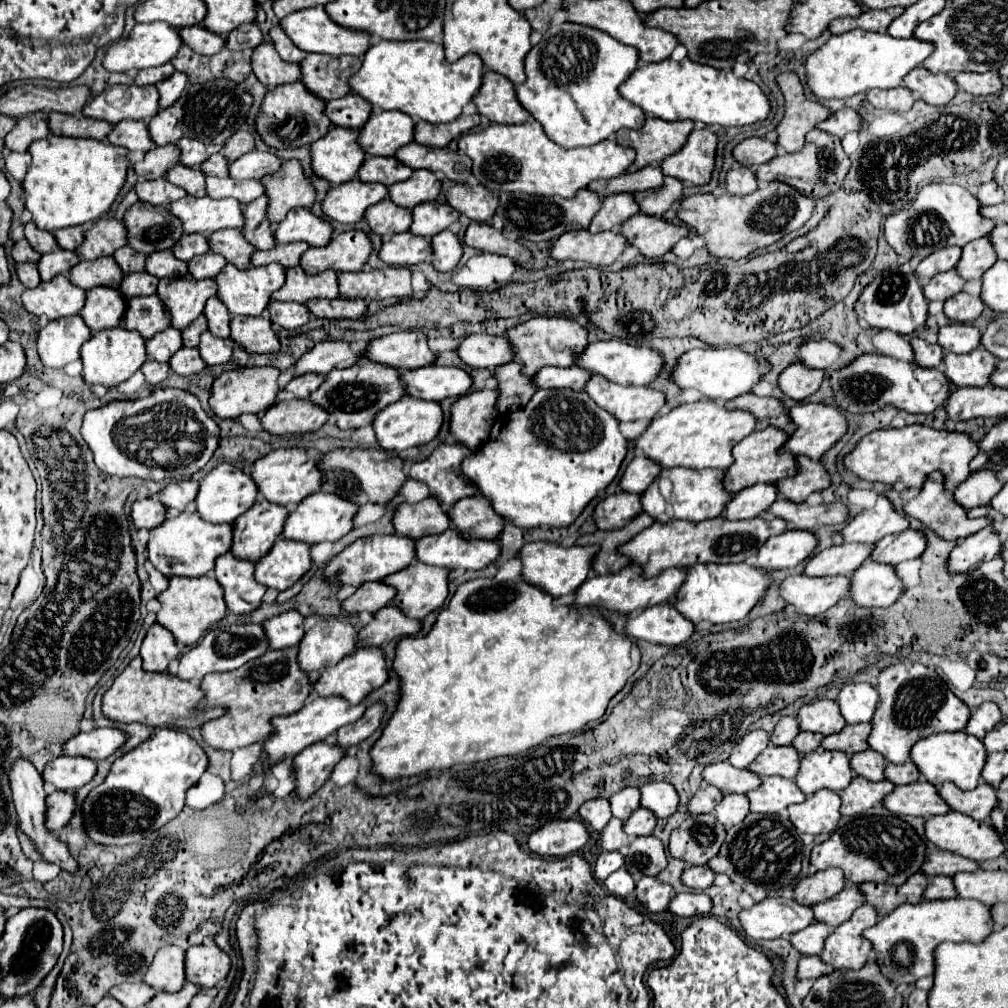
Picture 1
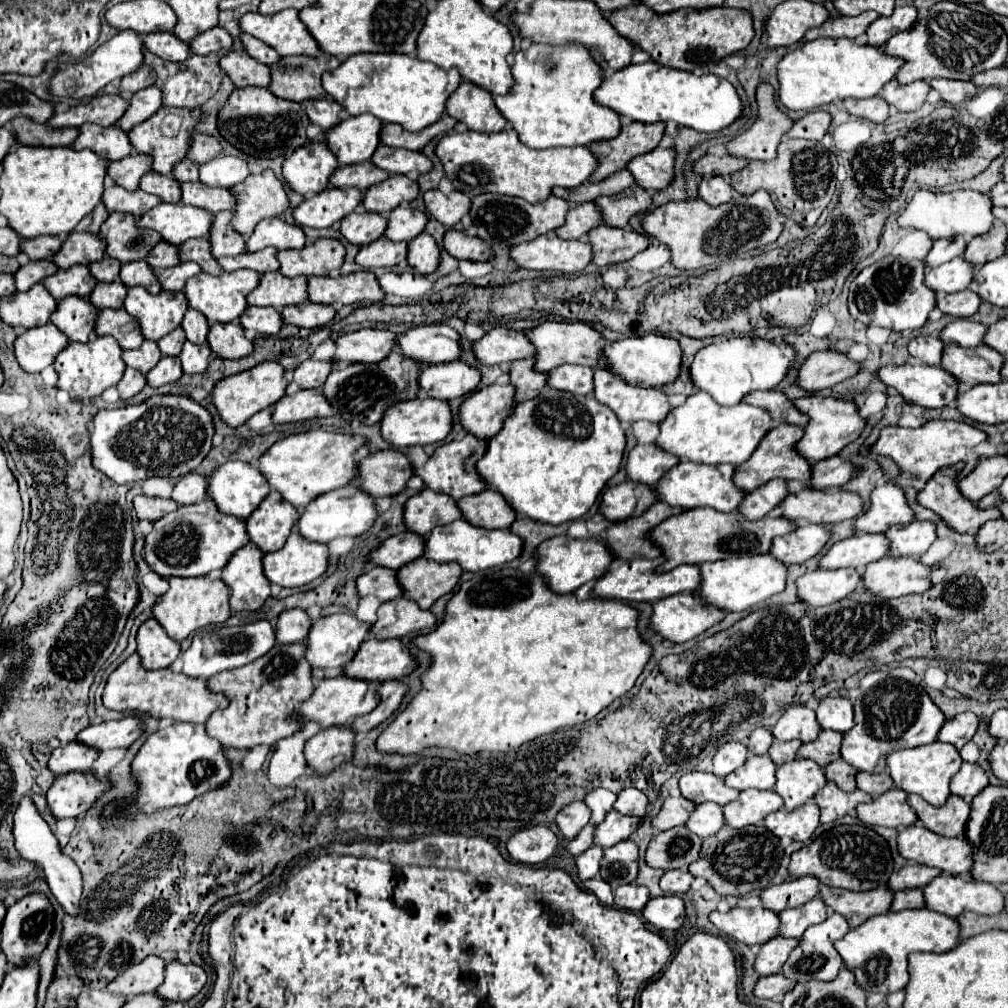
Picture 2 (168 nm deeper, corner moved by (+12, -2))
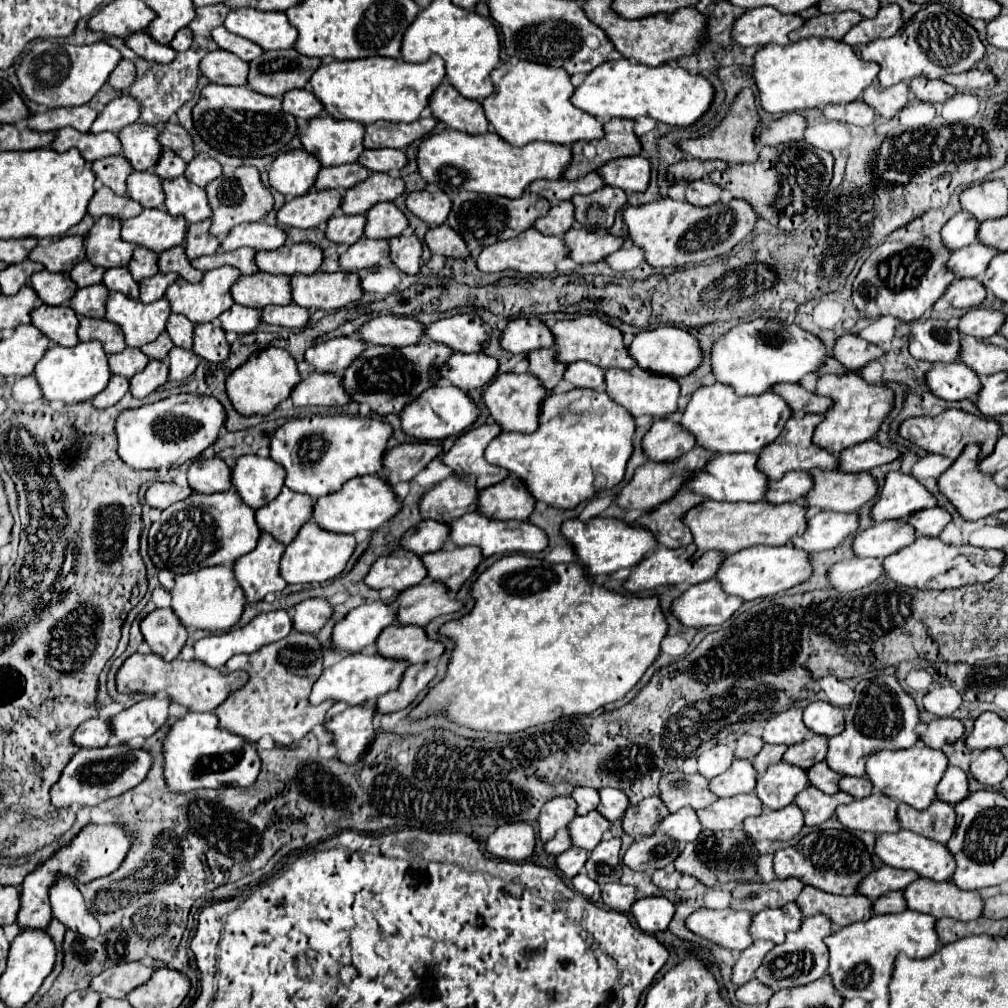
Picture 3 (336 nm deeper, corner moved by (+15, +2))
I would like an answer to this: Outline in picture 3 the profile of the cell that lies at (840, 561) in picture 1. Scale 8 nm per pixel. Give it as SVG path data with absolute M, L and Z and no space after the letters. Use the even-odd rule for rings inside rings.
M906 518L900 520L884 520L868 530L856 534L854 538L854 552L858 558L880 558L898 552L900 548L906 548L916 540L916 530L908 524Z

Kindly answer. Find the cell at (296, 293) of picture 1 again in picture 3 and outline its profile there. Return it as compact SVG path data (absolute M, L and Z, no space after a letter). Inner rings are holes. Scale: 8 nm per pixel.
M252 274L252 276L240 276L234 286L230 288L230 294L236 304L248 306L248 308L264 308L268 304L290 304L290 290L288 290L288 276L280 274Z

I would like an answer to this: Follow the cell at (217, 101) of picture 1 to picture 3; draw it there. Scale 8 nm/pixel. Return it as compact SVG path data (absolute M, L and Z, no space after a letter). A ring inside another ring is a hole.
M134 122L120 130L122 156L130 162L134 170L152 170L158 162L162 146L158 142L158 130L154 126L144 126L144 122Z

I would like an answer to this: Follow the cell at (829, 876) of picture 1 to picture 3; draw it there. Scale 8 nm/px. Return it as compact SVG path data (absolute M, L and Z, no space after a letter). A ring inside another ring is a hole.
M772 880L768 884L764 882L742 882L732 890L732 900L730 900L730 908L732 910L746 910L750 914L758 914L764 908L780 908L788 902L794 902L800 894L800 890L804 888L804 884L800 880Z

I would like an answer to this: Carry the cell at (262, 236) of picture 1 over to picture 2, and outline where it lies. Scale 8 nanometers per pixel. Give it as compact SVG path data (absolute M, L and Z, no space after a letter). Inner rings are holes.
M225 210L215 214L213 218L213 226L211 226L211 252L215 258L221 256L239 256L245 252L245 238L239 236L239 232L233 230L231 226L231 214L233 210Z

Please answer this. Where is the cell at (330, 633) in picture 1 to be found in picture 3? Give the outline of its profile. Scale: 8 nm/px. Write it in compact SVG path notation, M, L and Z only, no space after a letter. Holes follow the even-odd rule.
M370 602L354 608L334 626L332 642L340 652L354 654L372 646L378 634L396 622L396 610L384 602Z

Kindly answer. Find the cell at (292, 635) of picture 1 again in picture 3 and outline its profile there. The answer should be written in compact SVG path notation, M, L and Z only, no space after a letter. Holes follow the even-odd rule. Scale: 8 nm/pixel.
M310 598L294 608L294 628L298 632L318 632L334 614L332 604L326 598Z

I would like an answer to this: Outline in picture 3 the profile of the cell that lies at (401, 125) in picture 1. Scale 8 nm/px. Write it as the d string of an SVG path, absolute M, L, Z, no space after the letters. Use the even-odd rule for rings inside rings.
M320 114L304 128L298 128L302 148L322 166L342 166L356 162L364 146L364 126L358 122L332 122L328 114Z

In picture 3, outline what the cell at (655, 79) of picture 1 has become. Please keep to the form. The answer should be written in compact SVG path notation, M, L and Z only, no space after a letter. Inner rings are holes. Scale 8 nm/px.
M622 58L616 62L604 62L590 70L584 82L574 90L572 104L592 114L600 122L610 118L634 120L638 116L648 116L670 126L690 126L708 110L712 98L714 88L700 74L692 76L688 70L676 64L662 64L652 68L644 64L632 64Z

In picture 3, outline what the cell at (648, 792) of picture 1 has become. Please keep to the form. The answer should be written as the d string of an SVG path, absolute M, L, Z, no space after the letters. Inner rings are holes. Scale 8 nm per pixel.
M602 788L598 790L598 794L600 794L600 804L596 806L596 810L610 822L620 820L624 816L624 810L628 808L628 796L616 788Z

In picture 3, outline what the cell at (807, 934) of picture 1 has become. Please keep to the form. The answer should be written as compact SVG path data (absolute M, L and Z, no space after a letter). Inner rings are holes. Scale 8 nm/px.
M754 940L754 944L746 950L740 952L740 958L736 960L734 968L732 968L732 984L734 986L742 986L750 980L750 976L754 974L756 966L760 966L760 958L764 958L764 954L768 954L768 950L772 948L772 942L764 942L764 940Z

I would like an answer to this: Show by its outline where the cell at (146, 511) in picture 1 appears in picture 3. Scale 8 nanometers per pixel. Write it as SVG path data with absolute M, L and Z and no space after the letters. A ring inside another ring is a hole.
M154 482L146 492L146 502L152 508L168 508L174 502L180 502L192 494L190 486L178 486L174 482Z

